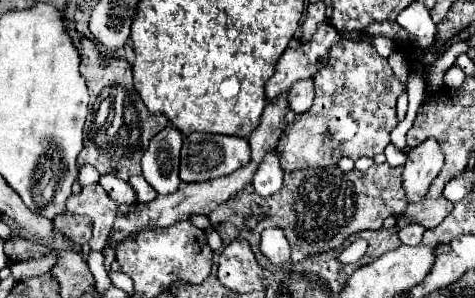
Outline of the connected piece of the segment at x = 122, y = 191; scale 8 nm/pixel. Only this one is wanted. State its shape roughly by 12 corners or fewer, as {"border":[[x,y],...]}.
{"border":[[101,175],[99,185],[117,205],[137,201],[133,187],[115,175]]}

